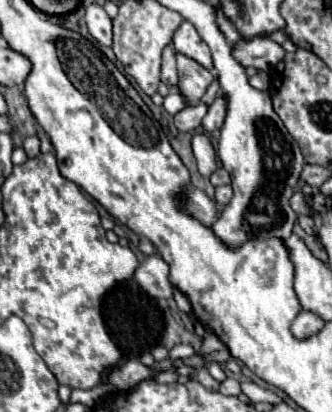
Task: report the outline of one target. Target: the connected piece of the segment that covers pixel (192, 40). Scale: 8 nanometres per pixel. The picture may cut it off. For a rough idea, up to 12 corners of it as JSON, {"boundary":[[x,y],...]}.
{"boundary":[[190,22],[180,24],[176,52],[194,58],[214,74],[210,48]]}

